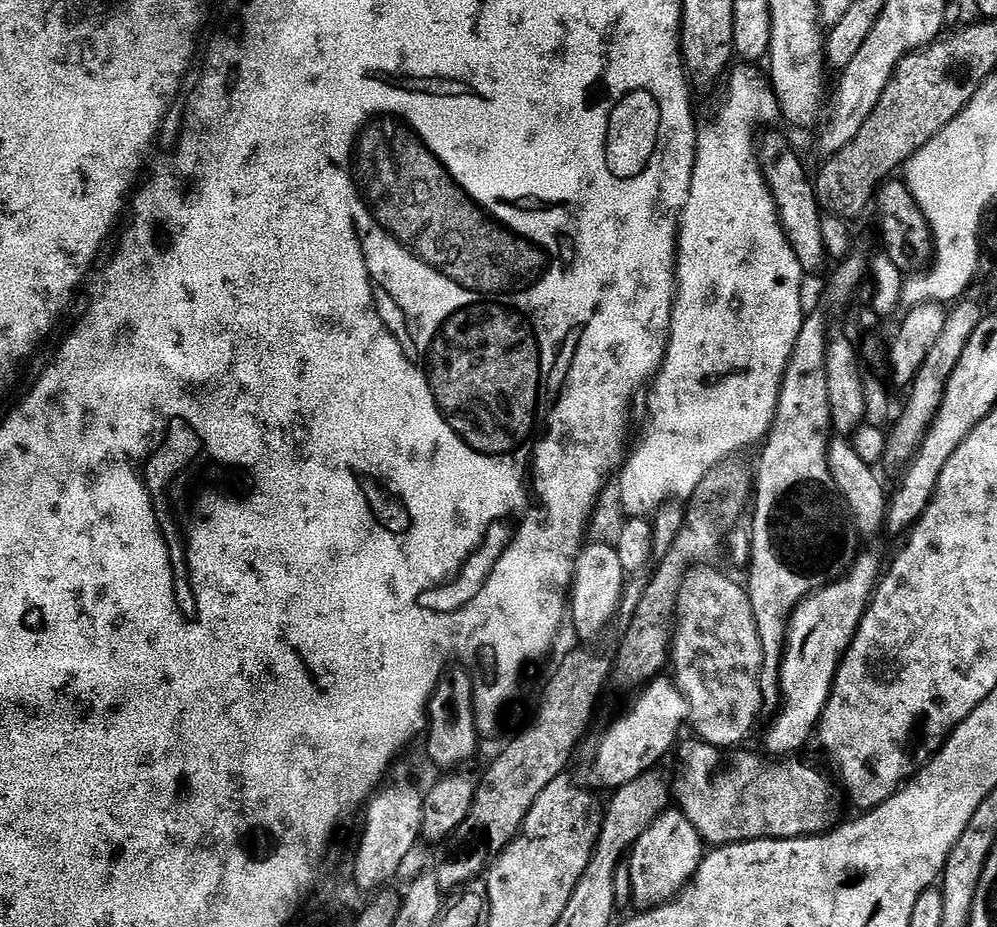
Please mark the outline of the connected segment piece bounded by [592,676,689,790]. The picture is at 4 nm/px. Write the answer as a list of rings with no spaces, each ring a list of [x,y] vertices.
[[[659,676],[647,681],[640,691],[636,700],[605,730],[594,752],[594,778],[608,790],[647,775],[652,766],[675,749],[678,734],[689,721],[689,704],[669,677]]]

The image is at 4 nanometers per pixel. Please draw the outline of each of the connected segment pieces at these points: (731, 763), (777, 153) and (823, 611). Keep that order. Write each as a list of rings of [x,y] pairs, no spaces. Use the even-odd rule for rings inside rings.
[[[691,738],[679,745],[676,756],[676,781],[670,784],[670,792],[678,803],[679,811],[683,812],[685,818],[694,826],[694,830],[698,830],[698,834],[704,839],[705,845],[719,846],[721,844],[737,844],[738,842],[750,842],[751,840],[793,840],[799,836],[818,836],[822,832],[831,832],[836,820],[836,800],[832,797],[832,790],[828,786],[828,780],[816,768],[811,768],[808,764],[803,764],[802,761],[796,760],[800,758],[788,758],[783,762],[769,761],[763,755],[755,756],[752,752],[740,752],[744,750],[725,750],[715,748],[712,744],[707,744],[706,741],[699,738]]]
[[[768,132],[755,141],[756,160],[764,175],[766,186],[776,203],[780,215],[780,225],[794,250],[798,254],[798,262],[804,267],[805,273],[812,274],[823,266],[826,261],[824,243],[822,242],[822,209],[816,199],[816,185],[810,179],[810,172],[804,169],[796,148],[780,132]]]
[[[861,551],[843,578],[833,579],[816,589],[794,610],[788,623],[788,639],[784,645],[784,661],[780,663],[780,705],[768,733],[763,751],[772,758],[788,758],[808,739],[813,739],[820,715],[828,704],[836,671],[844,660],[854,634],[864,617],[868,603],[882,579],[882,564],[876,552]]]

